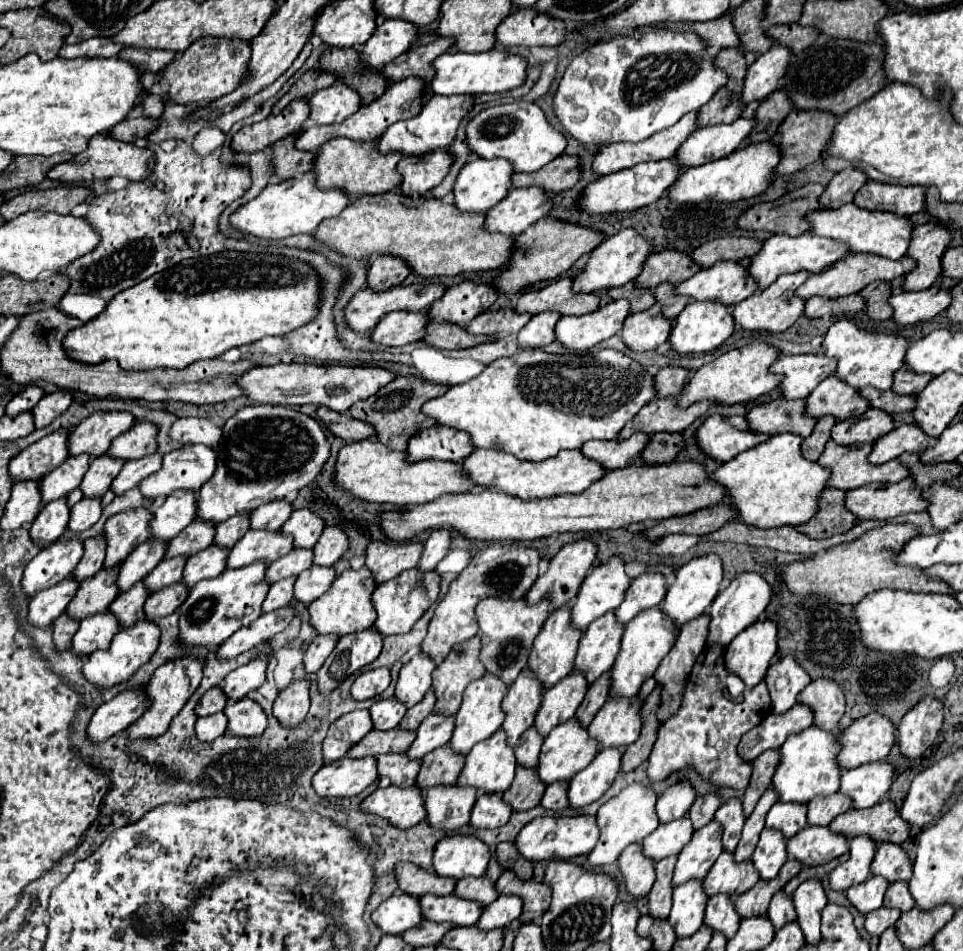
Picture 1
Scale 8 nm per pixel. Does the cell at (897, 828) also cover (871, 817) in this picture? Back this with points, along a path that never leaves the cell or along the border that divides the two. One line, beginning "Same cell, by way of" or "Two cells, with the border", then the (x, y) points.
Same cell, by way of (889, 827)

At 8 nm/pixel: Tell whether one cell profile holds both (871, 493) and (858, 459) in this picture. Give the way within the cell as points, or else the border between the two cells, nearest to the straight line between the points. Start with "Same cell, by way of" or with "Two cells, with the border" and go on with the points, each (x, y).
Two cells, with the border (846, 491), (874, 482), (882, 484), (896, 483), (910, 476)

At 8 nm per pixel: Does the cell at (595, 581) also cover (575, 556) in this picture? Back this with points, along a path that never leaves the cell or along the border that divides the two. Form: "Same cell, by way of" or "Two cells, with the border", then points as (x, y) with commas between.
Two cells, with the border (572, 603), (573, 599), (576, 599), (576, 596), (578, 595), (580, 586), (582, 585), (584, 578), (586, 578), (588, 572), (593, 568), (593, 566)

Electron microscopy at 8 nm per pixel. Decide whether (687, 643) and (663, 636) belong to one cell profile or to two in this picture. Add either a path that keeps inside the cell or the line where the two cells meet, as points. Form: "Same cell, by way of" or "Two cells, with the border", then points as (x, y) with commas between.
Two cells, with the border (653, 676), (664, 656), (668, 654), (676, 643), (679, 634), (678, 630)

